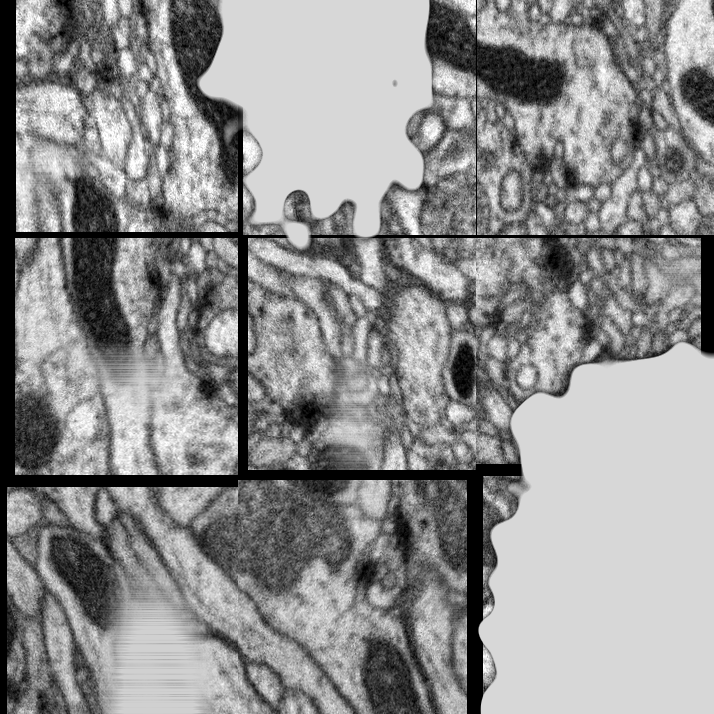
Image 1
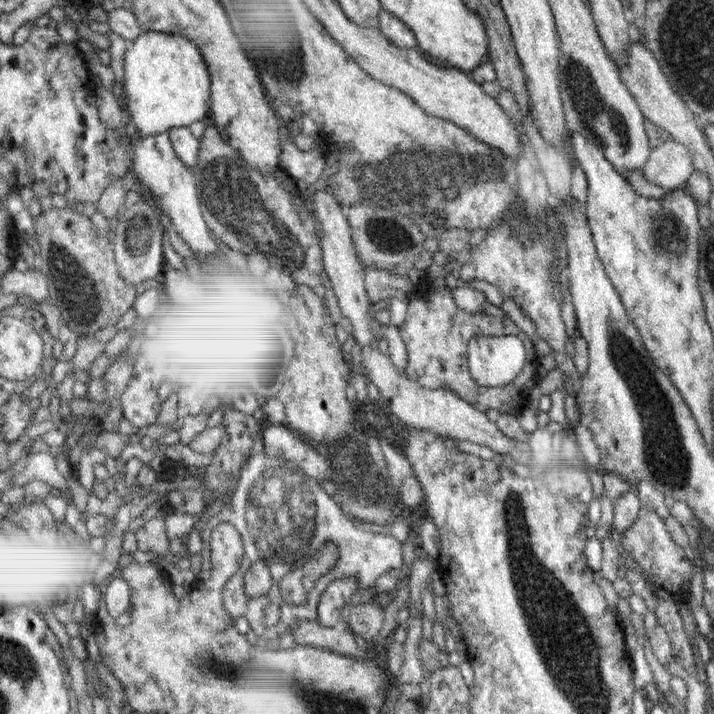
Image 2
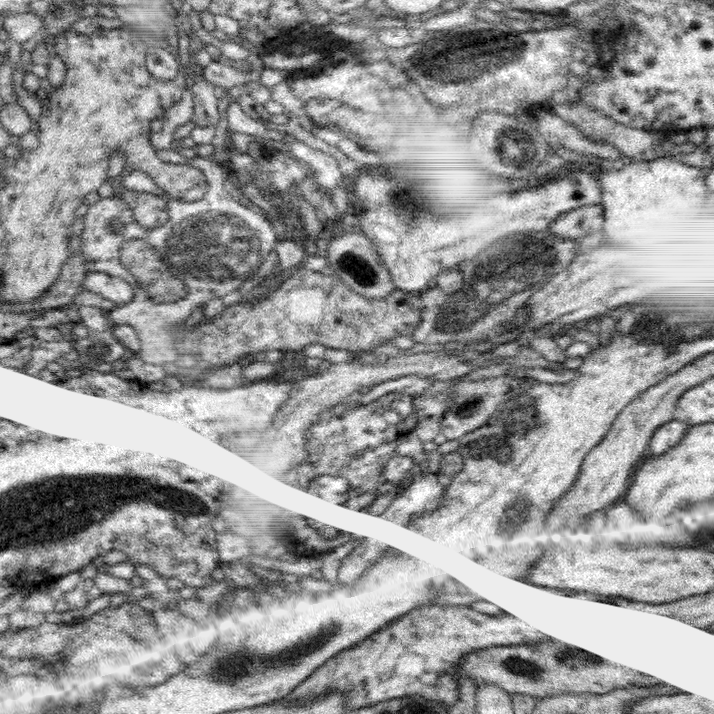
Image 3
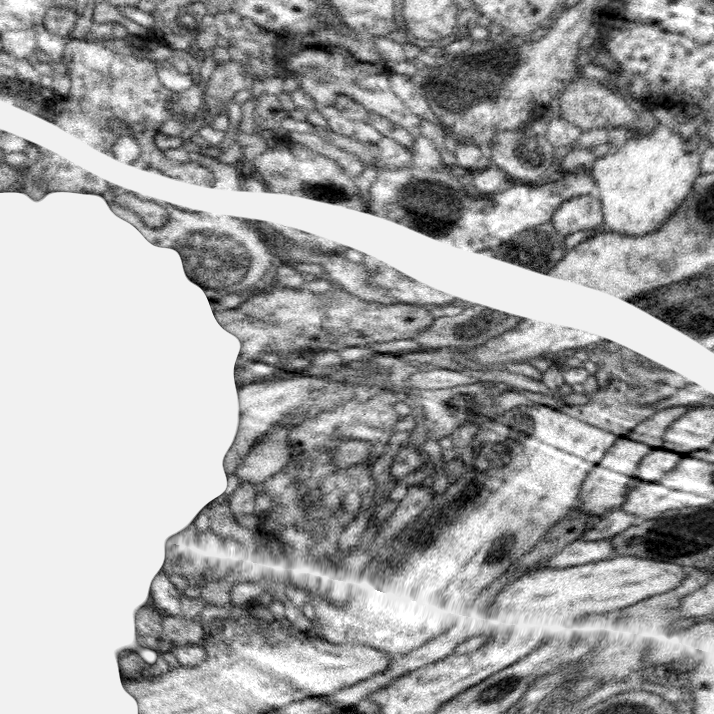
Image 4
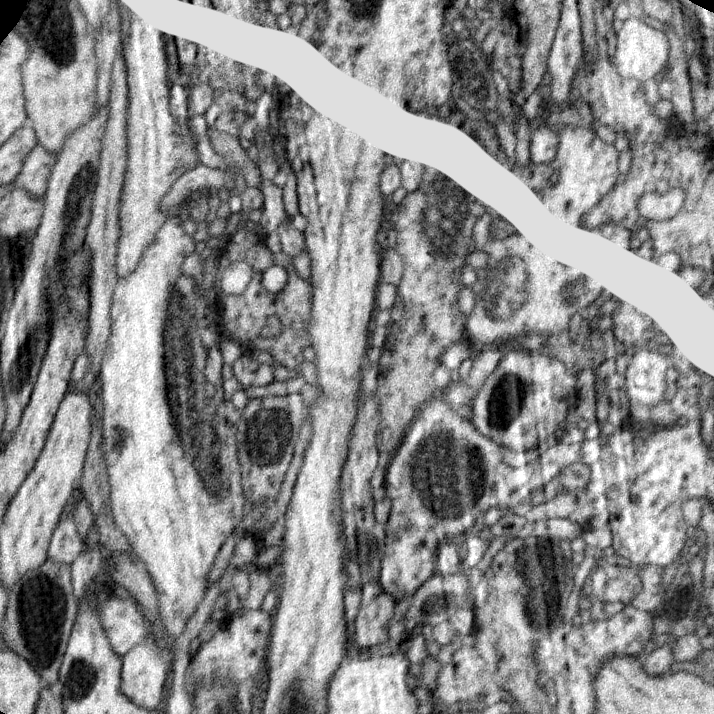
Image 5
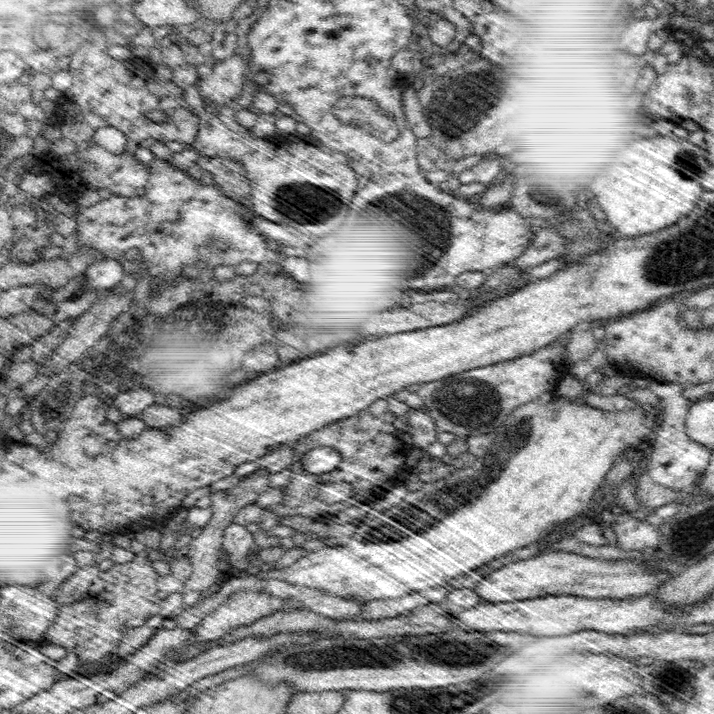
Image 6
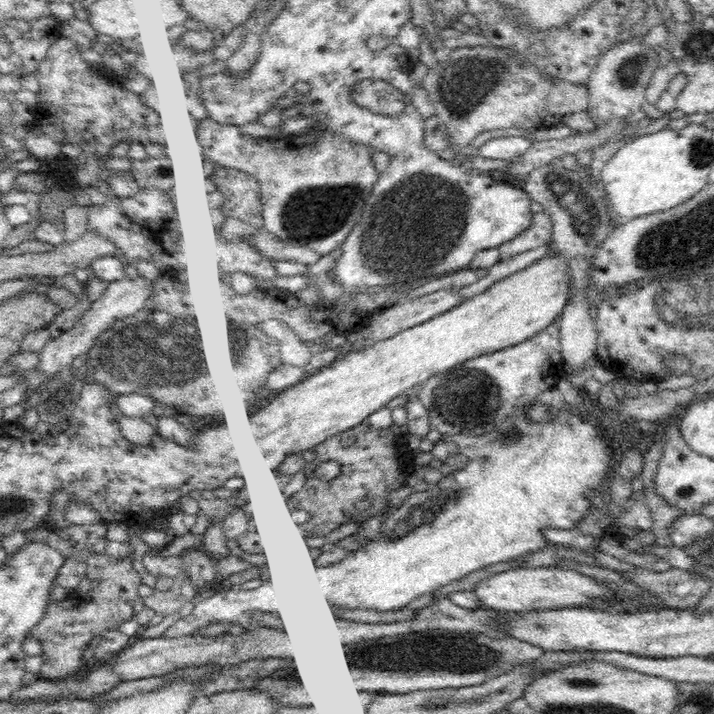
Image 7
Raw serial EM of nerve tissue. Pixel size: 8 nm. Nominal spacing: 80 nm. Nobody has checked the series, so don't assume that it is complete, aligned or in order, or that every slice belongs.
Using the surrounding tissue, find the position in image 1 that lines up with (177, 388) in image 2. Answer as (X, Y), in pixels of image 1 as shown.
(531, 338)

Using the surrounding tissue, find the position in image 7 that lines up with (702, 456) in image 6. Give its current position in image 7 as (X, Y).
(707, 467)

